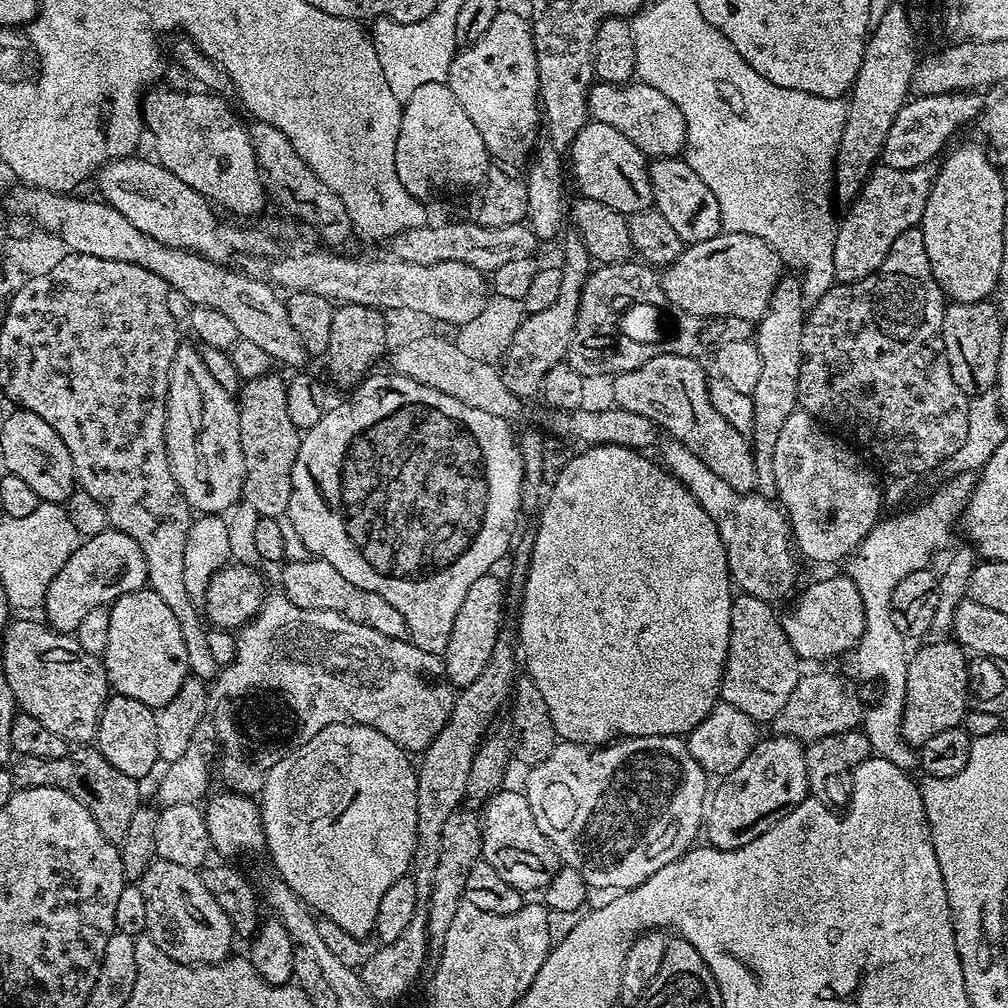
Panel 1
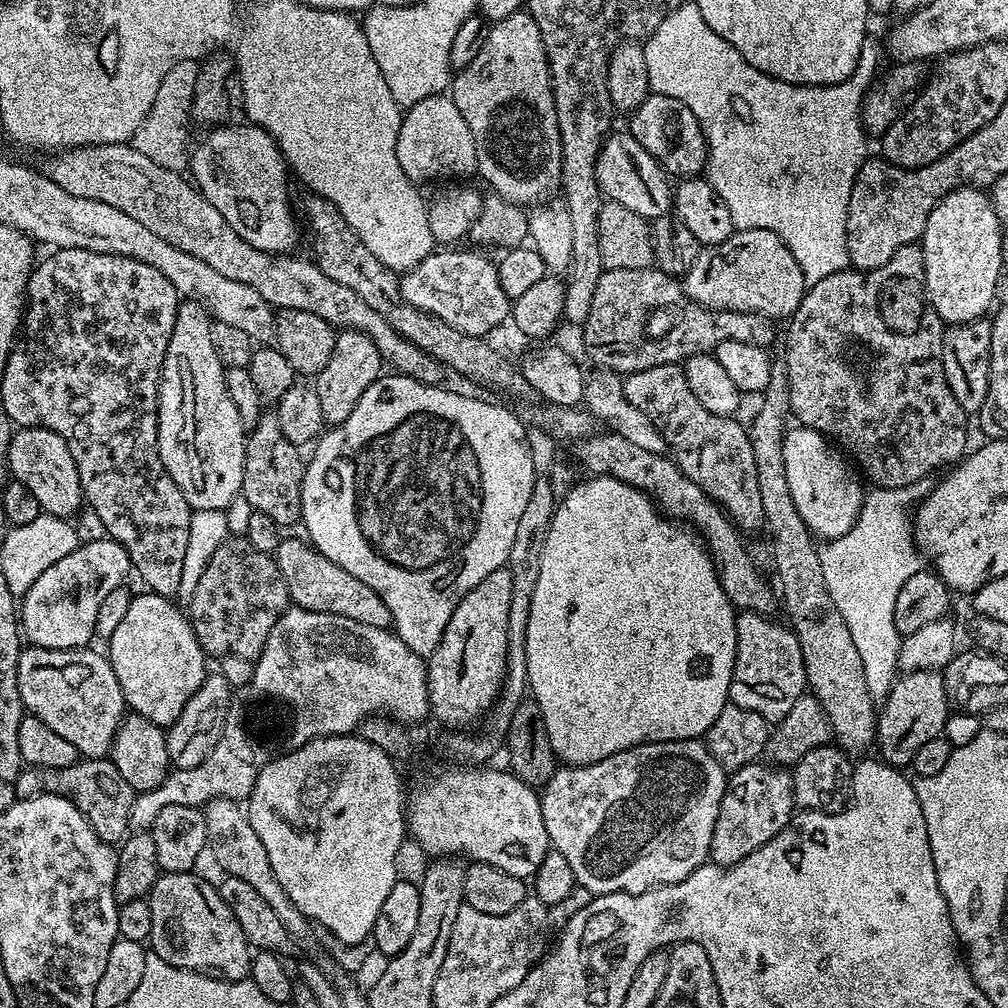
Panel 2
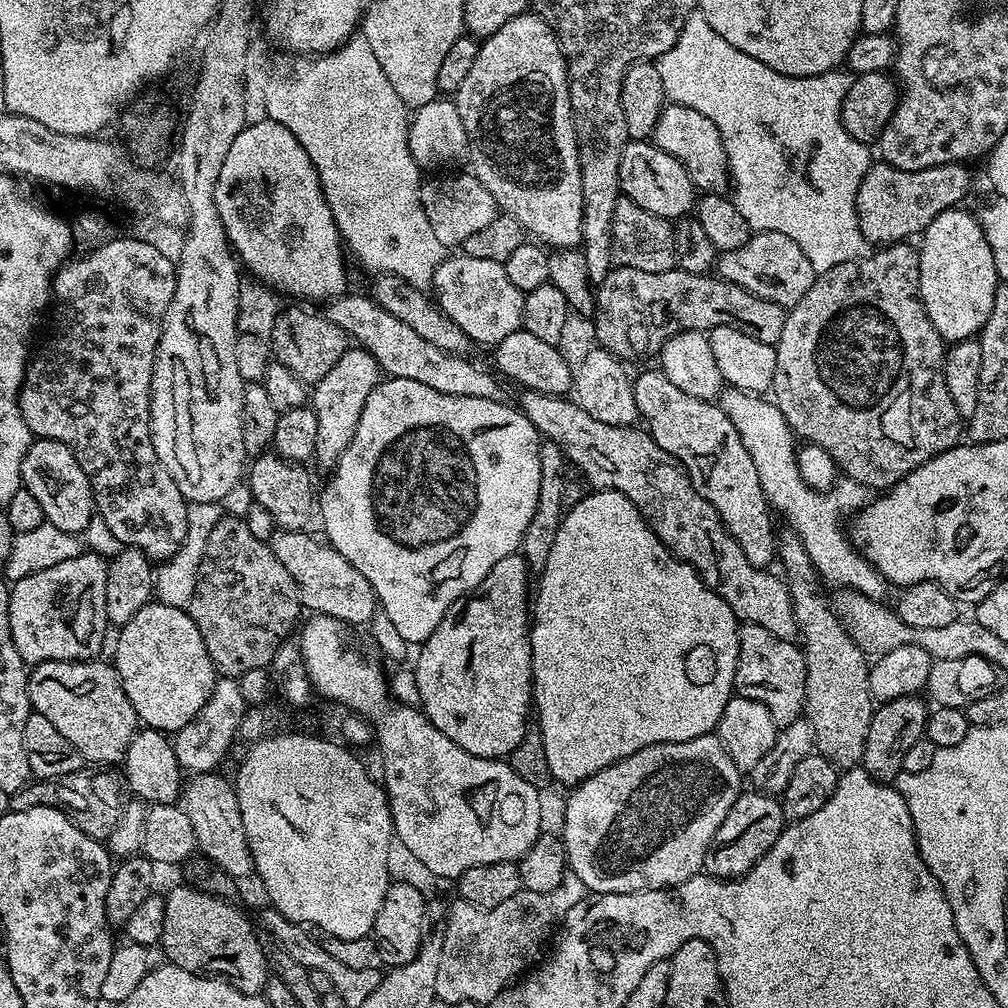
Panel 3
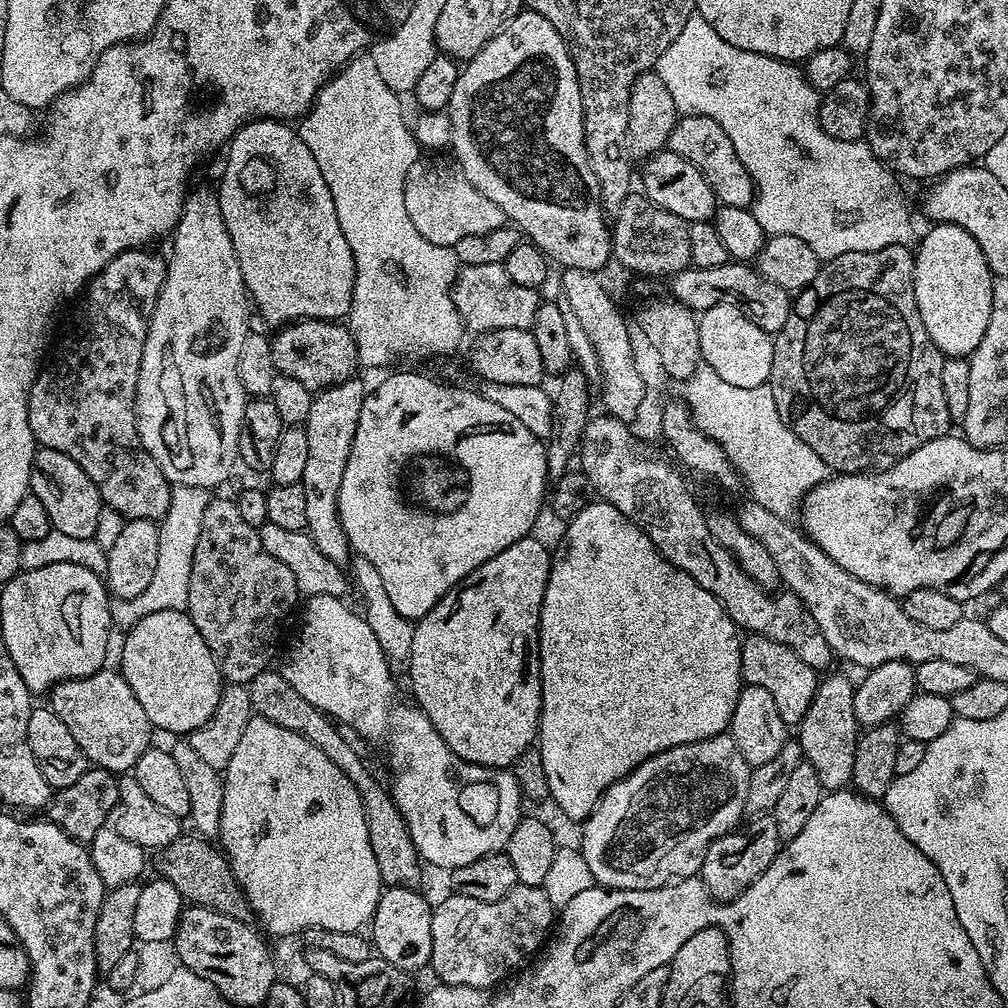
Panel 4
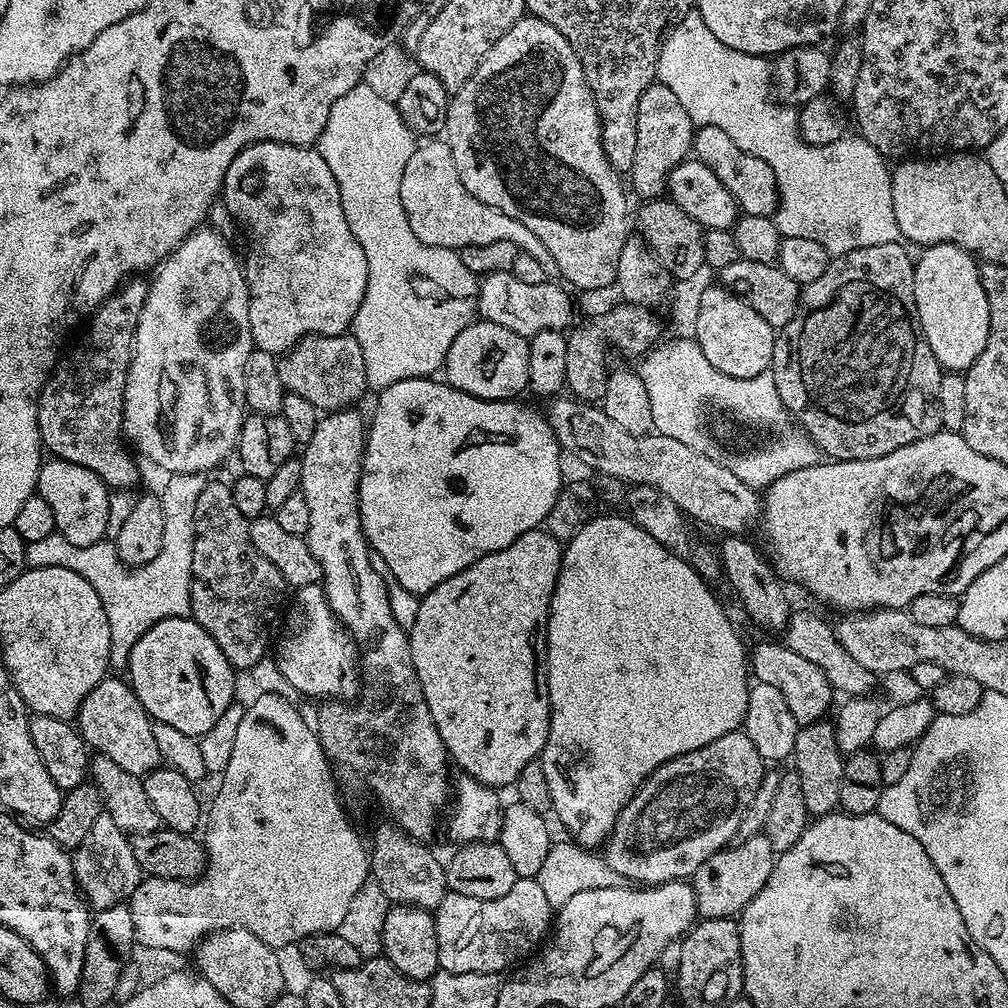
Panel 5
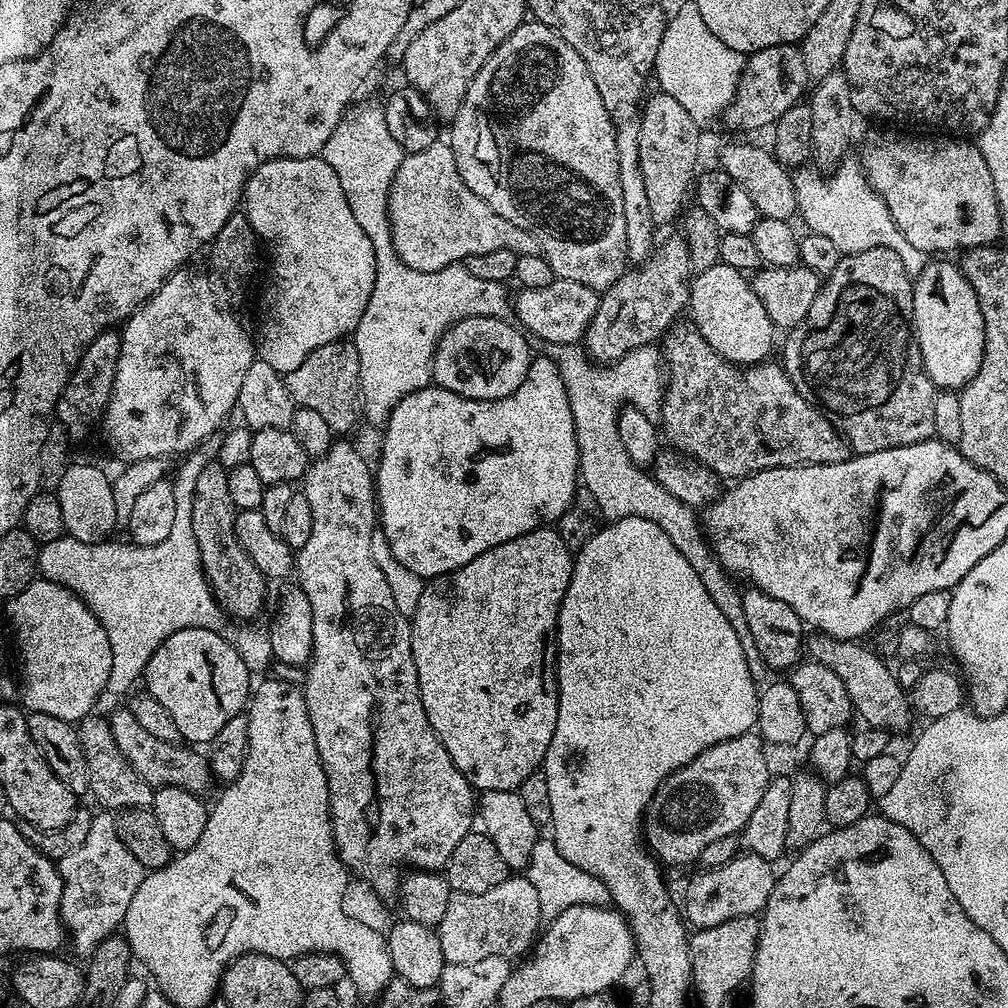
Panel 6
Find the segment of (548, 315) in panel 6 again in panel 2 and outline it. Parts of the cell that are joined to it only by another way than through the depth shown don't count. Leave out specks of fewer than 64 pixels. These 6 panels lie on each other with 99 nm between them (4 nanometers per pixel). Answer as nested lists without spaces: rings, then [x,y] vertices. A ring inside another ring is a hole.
[[[434,250],[426,258],[422,258],[422,262],[418,262],[418,266],[408,269],[407,273],[400,276],[400,289],[402,290],[402,298],[406,298],[406,302],[410,302],[410,306],[414,306],[418,310],[423,312],[429,312],[434,314],[438,318],[442,318],[444,322],[450,322],[450,326],[454,326],[458,330],[462,330],[467,336],[482,336],[487,337],[488,332],[492,332],[500,323],[507,321],[510,316],[510,301],[506,290],[502,290],[501,283],[498,282],[498,270],[496,269],[495,263],[490,259],[487,260],[483,256],[483,251],[472,250],[476,252],[452,252],[456,250]]]

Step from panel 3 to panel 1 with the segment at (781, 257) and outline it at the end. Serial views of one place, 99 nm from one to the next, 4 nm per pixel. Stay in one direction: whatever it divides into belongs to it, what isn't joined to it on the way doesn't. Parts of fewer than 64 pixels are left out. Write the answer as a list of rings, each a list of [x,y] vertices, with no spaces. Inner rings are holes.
[[[721,231],[710,242],[685,247],[673,264],[663,269],[660,285],[665,301],[689,316],[729,316],[757,321],[766,314],[774,290],[786,268],[780,255],[754,234]]]

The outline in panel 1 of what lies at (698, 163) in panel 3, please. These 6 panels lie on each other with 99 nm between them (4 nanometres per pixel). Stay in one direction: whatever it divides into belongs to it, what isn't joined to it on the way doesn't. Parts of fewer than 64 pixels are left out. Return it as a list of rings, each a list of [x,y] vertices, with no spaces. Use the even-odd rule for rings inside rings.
[[[629,82],[625,85],[593,83],[588,92],[588,115],[598,122],[606,122],[606,126],[614,126],[618,134],[626,134],[626,138],[630,138],[630,142],[634,142],[634,146],[638,146],[638,150],[648,158],[679,157],[688,142],[688,123],[682,110],[678,110],[678,106],[674,106],[674,102],[670,102],[670,98],[662,94],[662,90],[654,90],[654,86],[643,82]]]

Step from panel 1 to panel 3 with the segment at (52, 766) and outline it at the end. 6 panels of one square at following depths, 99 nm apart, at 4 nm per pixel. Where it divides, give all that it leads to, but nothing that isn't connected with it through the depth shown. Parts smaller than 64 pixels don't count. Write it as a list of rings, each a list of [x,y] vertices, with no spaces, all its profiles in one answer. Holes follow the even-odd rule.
[[[85,766],[79,772],[59,776],[53,780],[37,779],[28,783],[22,790],[9,795],[8,811],[30,810],[34,806],[57,808],[70,818],[70,822],[74,822],[74,826],[78,826],[78,830],[82,830],[82,834],[101,842],[107,841],[110,830],[118,826],[118,818],[122,818],[126,803],[125,789],[118,776],[116,781],[116,776],[112,772],[115,771],[93,770]]]

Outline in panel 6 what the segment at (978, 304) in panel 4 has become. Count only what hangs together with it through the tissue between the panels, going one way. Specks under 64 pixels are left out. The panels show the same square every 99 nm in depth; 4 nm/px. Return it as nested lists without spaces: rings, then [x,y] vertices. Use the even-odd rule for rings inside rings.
[[[933,259],[915,277],[912,285],[912,327],[916,333],[924,369],[932,383],[940,390],[959,390],[972,381],[974,374],[978,374],[978,366],[982,366],[984,323],[982,306],[978,306],[978,294],[974,294],[974,286],[966,282],[959,263],[952,261],[951,264],[948,260],[951,259]]]

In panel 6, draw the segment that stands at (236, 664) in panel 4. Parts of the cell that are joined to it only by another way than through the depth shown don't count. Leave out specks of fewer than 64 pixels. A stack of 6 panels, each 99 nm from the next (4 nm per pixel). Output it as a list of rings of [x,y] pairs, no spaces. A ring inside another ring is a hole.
[[[218,461],[208,463],[202,473],[198,474],[194,498],[191,500],[191,526],[198,542],[204,574],[217,604],[229,617],[248,622],[264,604],[268,580],[237,540],[235,525],[238,510],[231,501],[227,477],[227,469]]]

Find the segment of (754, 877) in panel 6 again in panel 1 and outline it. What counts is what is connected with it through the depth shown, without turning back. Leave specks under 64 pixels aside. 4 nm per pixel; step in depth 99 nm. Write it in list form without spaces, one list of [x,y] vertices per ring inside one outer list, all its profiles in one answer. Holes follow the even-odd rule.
[[[769,735],[769,740],[757,739],[754,750],[730,775],[719,781],[720,789],[713,791],[706,808],[707,843],[718,850],[738,850],[754,838],[766,834],[786,814],[802,801],[809,799],[808,767],[804,757],[805,745],[792,736]]]

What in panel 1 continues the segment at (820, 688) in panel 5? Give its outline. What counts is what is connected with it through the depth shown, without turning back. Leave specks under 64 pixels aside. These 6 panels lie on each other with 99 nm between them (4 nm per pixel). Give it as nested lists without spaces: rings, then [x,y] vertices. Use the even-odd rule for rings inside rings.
[[[745,594],[735,597],[730,606],[730,646],[728,657],[724,663],[724,677],[720,680],[720,700],[730,706],[738,706],[742,714],[746,714],[757,722],[770,722],[786,706],[794,686],[798,686],[802,675],[802,660],[796,655],[789,638],[780,625],[780,616],[771,603]]]

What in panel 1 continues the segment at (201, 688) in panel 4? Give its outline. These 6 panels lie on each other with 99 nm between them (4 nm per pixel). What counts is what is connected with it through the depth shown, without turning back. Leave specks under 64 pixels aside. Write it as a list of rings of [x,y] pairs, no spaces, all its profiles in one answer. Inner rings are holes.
[[[145,586],[130,594],[122,594],[108,608],[110,634],[106,638],[106,650],[102,663],[108,683],[119,695],[138,698],[153,710],[165,708],[189,679],[186,642],[182,642],[182,630],[178,618],[162,598]]]

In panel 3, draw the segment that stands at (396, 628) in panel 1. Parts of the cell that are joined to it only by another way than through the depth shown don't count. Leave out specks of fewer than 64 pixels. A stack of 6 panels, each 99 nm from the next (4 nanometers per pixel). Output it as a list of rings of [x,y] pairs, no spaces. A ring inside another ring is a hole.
[[[277,530],[270,541],[274,557],[286,566],[287,573],[297,583],[301,605],[309,613],[332,616],[348,626],[367,625],[378,611],[378,601],[370,582],[366,582],[366,578],[362,578],[362,574],[358,574],[358,570],[354,570],[354,566],[350,566],[331,544],[308,535],[307,531]]]

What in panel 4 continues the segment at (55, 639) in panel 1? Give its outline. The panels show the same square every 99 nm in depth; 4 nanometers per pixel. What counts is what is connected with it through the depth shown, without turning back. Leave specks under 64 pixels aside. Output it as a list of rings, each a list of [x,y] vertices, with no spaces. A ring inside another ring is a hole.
[[[101,670],[86,678],[64,680],[51,689],[50,707],[70,729],[70,735],[97,768],[113,774],[128,774],[135,769],[138,758],[153,743],[154,729],[142,710],[142,702],[134,698],[134,690],[119,671]]]

